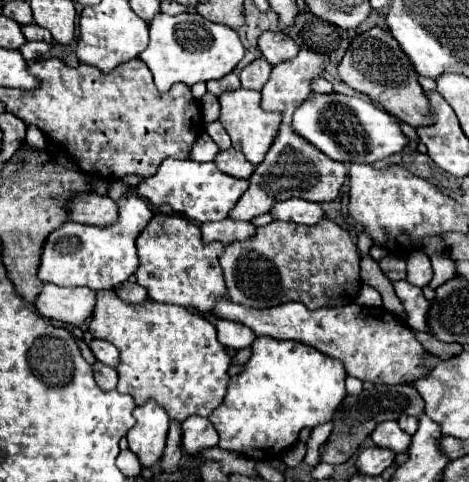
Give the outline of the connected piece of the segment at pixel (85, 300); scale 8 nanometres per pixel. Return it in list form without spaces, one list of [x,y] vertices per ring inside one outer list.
[[[45,283],[35,299],[35,309],[47,319],[81,325],[95,307],[95,291],[89,287],[59,287]]]

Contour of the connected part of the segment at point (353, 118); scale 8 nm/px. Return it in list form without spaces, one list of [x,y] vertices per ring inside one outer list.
[[[313,93],[309,101],[303,101],[303,105],[295,109],[291,127],[327,157],[343,163],[375,163],[377,159],[403,151],[407,145],[407,137],[401,133],[395,117],[371,101],[341,93]]]

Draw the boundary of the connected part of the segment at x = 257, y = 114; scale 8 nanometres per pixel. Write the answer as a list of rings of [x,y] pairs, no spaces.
[[[249,89],[227,91],[219,97],[219,103],[221,103],[219,121],[225,127],[225,131],[229,133],[231,141],[233,141],[233,149],[239,149],[239,143],[241,143],[243,155],[247,157],[249,163],[253,163],[257,167],[277,137],[275,133],[279,131],[279,125],[281,125],[281,113],[263,111],[261,109],[261,93],[249,91]]]

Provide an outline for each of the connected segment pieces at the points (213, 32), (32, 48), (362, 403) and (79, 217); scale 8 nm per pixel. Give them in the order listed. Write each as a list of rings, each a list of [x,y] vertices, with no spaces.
[[[157,13],[149,23],[149,45],[139,59],[149,67],[155,79],[155,87],[167,93],[171,85],[183,83],[187,87],[195,83],[207,83],[209,79],[221,79],[231,73],[243,59],[245,49],[237,33],[225,25],[215,25],[203,19],[199,13],[163,15]]]
[[[27,41],[27,43],[23,43],[21,47],[19,47],[19,51],[23,53],[23,57],[27,59],[27,61],[33,61],[33,59],[37,59],[39,55],[43,55],[45,51],[49,51],[49,43],[45,43],[45,41]]]
[[[407,381],[399,383],[399,385],[375,385],[371,389],[361,391],[359,395],[347,395],[341,401],[341,405],[337,407],[335,415],[333,415],[335,427],[333,427],[327,443],[321,445],[321,451],[319,451],[321,461],[323,463],[331,463],[331,465],[341,465],[357,451],[357,447],[363,443],[363,439],[381,421],[399,419],[401,415],[419,417],[421,413],[423,413],[423,399],[417,393],[417,389],[411,383],[407,383]]]
[[[81,193],[75,195],[73,203],[69,205],[69,219],[77,223],[109,227],[117,221],[117,217],[119,217],[119,207],[107,195]]]

